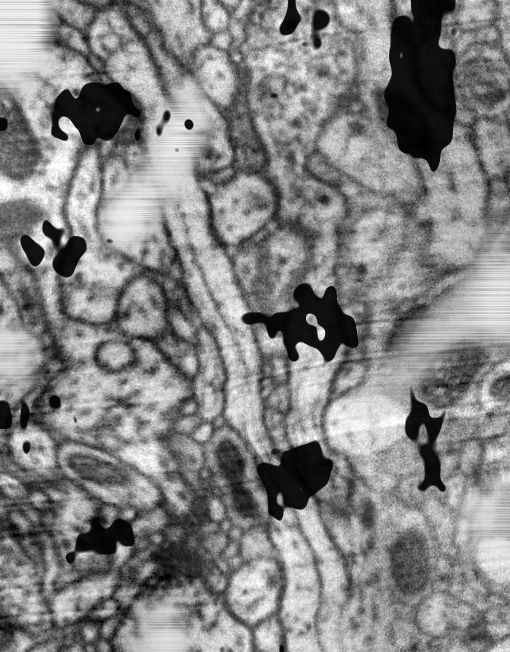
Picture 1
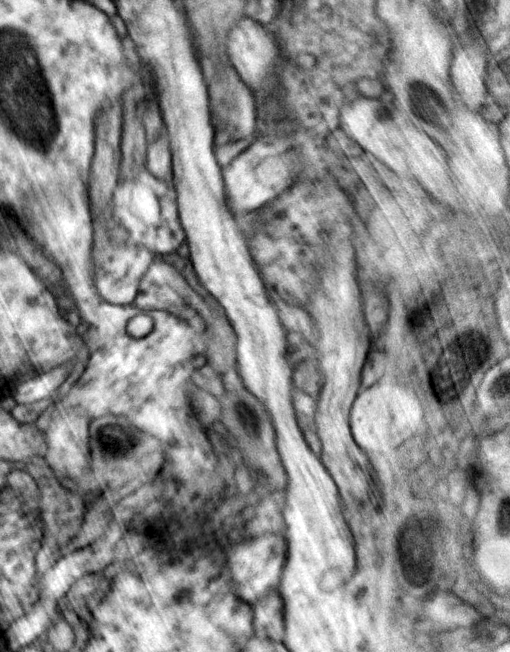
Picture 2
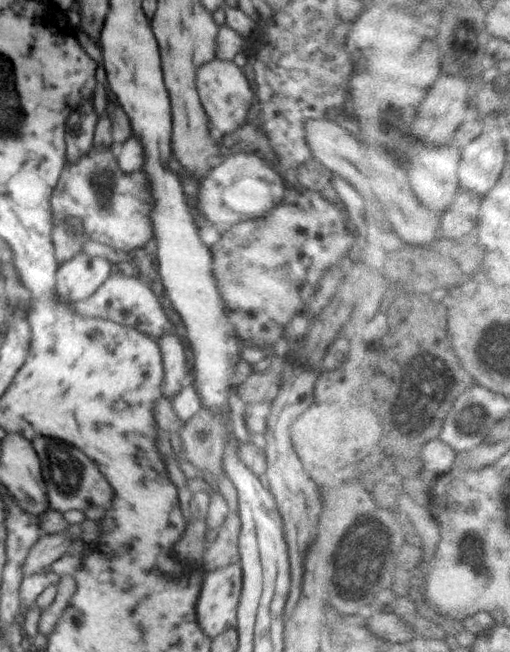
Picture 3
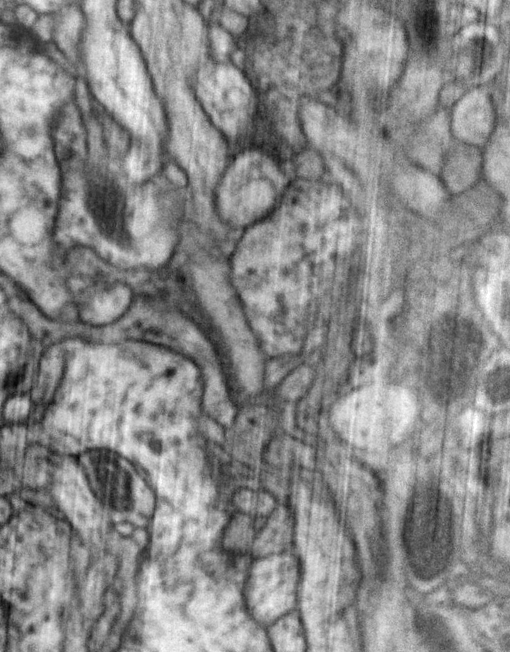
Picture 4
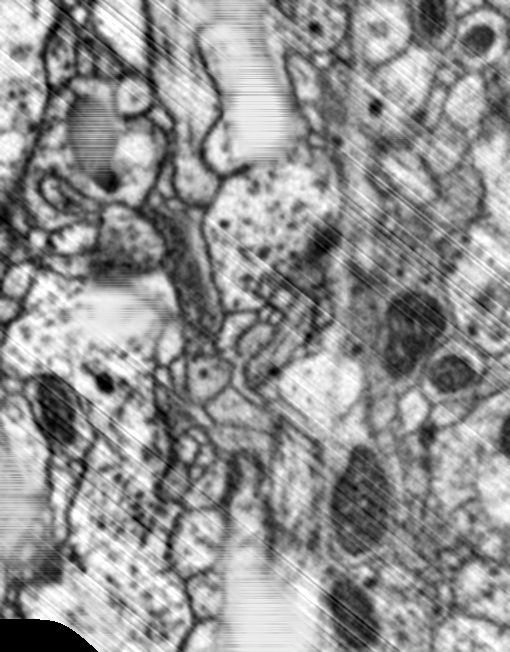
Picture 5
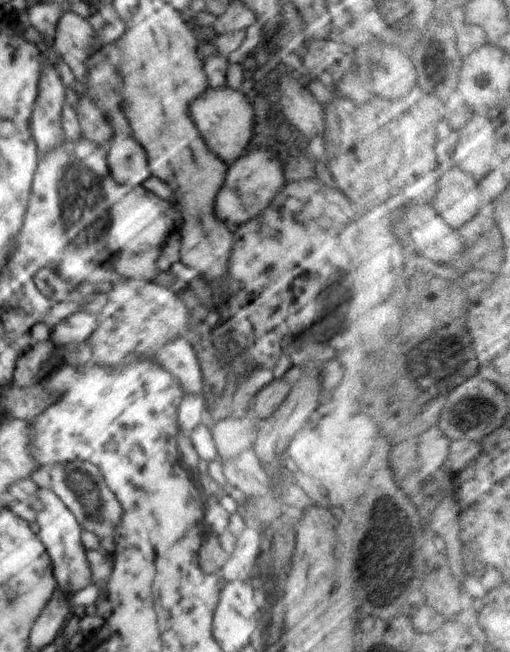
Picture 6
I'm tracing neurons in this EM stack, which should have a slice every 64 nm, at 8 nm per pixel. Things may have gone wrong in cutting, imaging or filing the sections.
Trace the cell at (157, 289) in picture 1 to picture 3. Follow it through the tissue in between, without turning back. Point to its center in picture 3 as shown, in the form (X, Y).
(122, 298)

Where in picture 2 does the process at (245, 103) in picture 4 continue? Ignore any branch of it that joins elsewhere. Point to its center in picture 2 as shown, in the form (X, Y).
(252, 52)

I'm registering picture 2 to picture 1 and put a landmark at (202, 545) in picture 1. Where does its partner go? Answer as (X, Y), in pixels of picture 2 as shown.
(201, 514)

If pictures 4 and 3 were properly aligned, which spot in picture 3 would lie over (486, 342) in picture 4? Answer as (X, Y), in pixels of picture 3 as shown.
(458, 379)

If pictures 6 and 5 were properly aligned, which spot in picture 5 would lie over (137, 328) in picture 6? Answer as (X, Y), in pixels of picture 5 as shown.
(127, 257)

